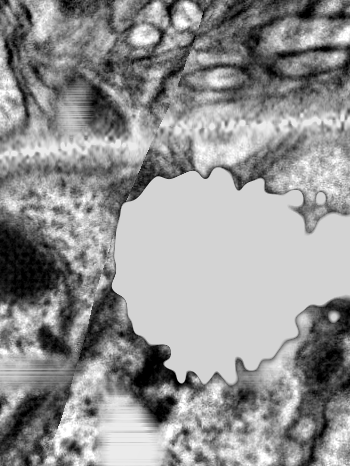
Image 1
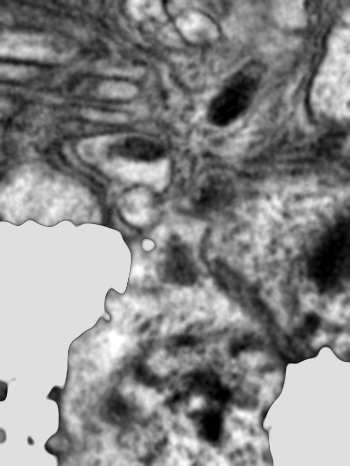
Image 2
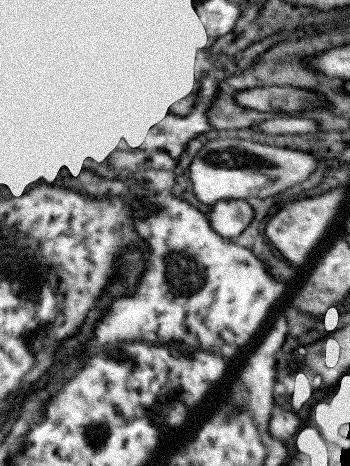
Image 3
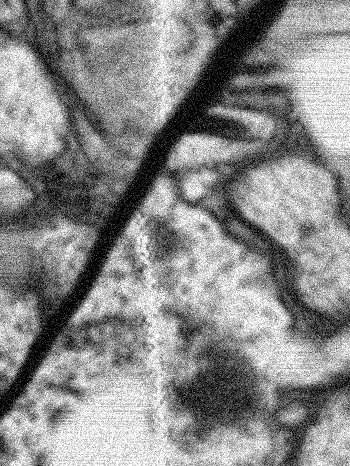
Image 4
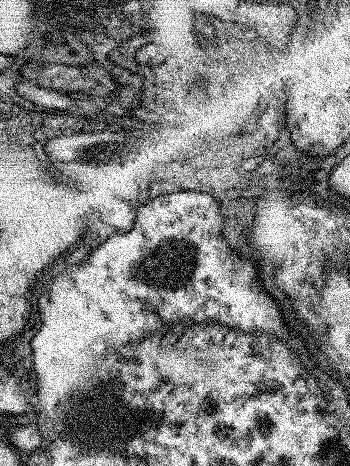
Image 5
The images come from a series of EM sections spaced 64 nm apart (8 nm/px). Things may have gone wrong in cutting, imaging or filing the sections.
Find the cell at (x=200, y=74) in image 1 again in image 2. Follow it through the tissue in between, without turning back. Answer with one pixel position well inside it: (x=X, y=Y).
(x=91, y=89)

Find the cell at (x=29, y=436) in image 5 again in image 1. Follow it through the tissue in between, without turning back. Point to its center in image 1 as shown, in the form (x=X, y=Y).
(x=304, y=427)

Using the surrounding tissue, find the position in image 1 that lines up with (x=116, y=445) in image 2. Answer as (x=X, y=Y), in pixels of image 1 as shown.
(x=248, y=431)

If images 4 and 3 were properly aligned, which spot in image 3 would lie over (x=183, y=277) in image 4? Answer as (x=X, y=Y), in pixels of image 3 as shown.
(x=224, y=314)

